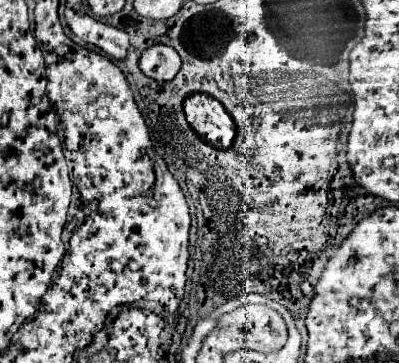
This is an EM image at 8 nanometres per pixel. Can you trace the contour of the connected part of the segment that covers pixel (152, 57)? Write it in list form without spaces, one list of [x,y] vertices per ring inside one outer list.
[[[155,44],[141,54],[139,68],[145,76],[155,78],[159,82],[173,80],[181,68],[181,58],[175,48],[167,44]]]

